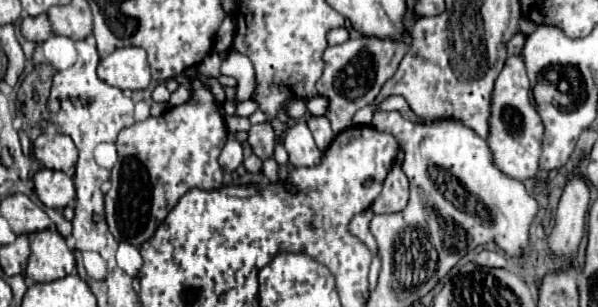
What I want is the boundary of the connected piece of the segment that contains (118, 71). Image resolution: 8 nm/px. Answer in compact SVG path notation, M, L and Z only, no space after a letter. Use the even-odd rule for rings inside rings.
M123 47L105 55L97 67L99 79L119 89L145 89L151 83L147 54L141 47Z

